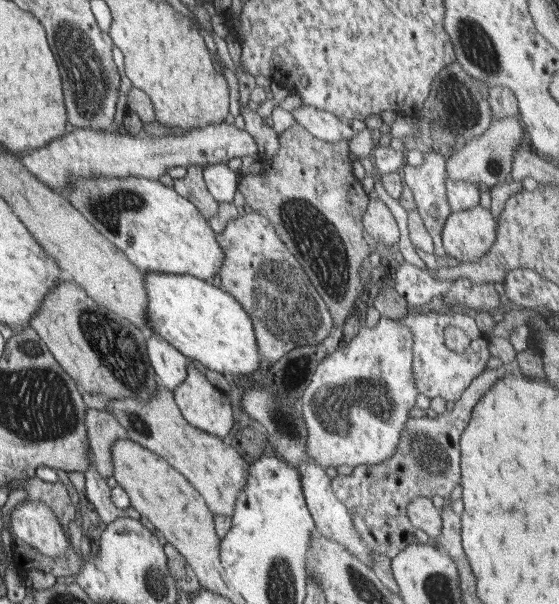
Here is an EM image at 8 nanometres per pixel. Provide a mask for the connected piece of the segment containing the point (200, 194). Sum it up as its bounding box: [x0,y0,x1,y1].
[173,164,219,221]

